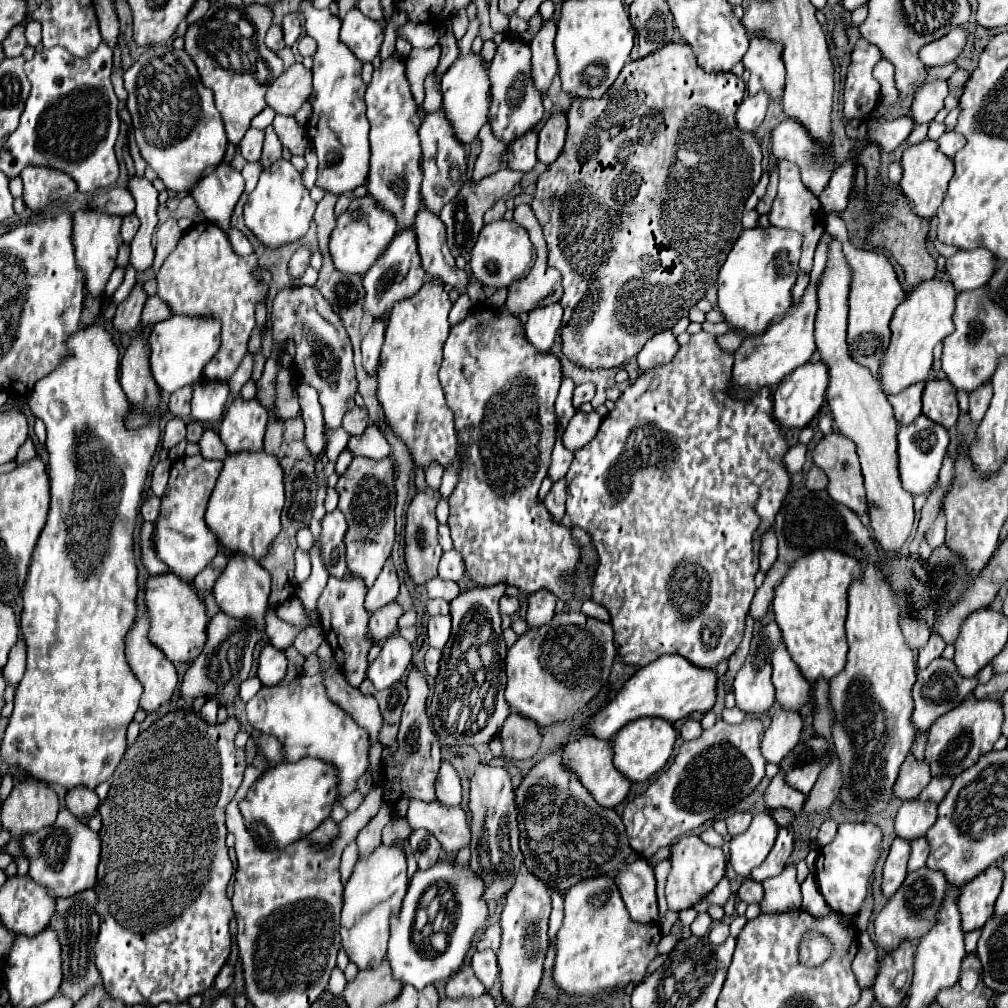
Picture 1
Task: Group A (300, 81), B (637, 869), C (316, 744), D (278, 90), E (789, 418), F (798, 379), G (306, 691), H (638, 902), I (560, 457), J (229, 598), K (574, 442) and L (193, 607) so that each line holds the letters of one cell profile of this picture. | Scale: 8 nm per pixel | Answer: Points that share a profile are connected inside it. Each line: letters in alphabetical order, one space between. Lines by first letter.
A D
B H
C G
E F
I
J
K
L

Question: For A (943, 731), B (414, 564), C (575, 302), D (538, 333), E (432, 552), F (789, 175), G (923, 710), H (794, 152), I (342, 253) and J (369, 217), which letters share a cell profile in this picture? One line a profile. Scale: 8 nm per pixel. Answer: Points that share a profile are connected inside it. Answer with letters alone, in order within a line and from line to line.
A
B E
C
D
F
G
H
I J

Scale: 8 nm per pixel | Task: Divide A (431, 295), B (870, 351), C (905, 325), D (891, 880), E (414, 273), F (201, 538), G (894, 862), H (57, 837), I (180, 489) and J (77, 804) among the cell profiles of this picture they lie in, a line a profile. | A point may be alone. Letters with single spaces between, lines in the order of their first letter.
A
B
C
D G
E
F I
H
J

